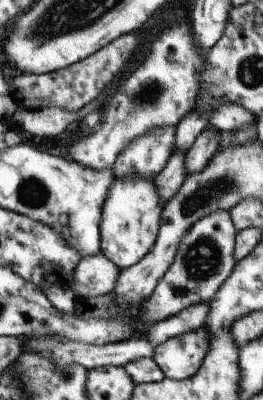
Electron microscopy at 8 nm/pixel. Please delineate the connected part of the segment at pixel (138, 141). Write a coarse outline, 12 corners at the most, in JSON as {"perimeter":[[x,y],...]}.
{"perimeter":[[176,124],[132,138],[113,176],[155,176],[174,151]]}

